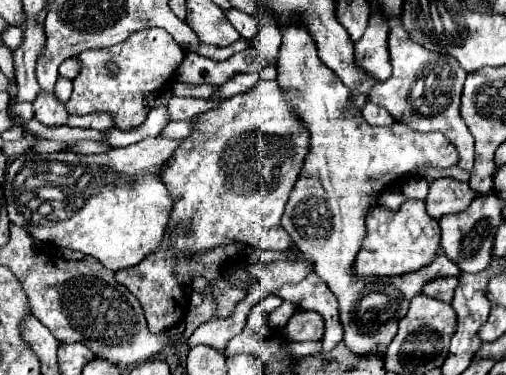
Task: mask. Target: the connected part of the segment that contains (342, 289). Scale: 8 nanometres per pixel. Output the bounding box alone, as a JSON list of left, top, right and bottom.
[278,23,458,355]

